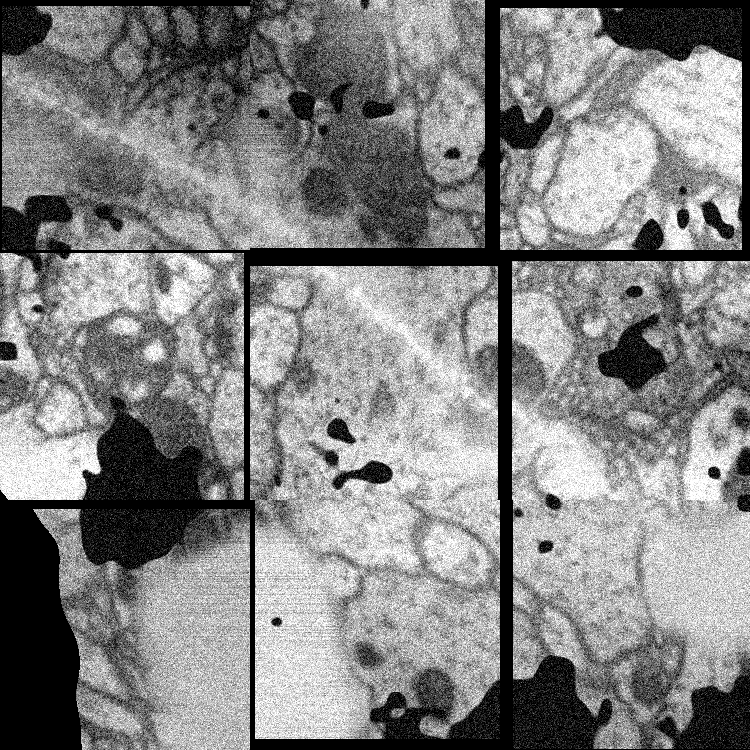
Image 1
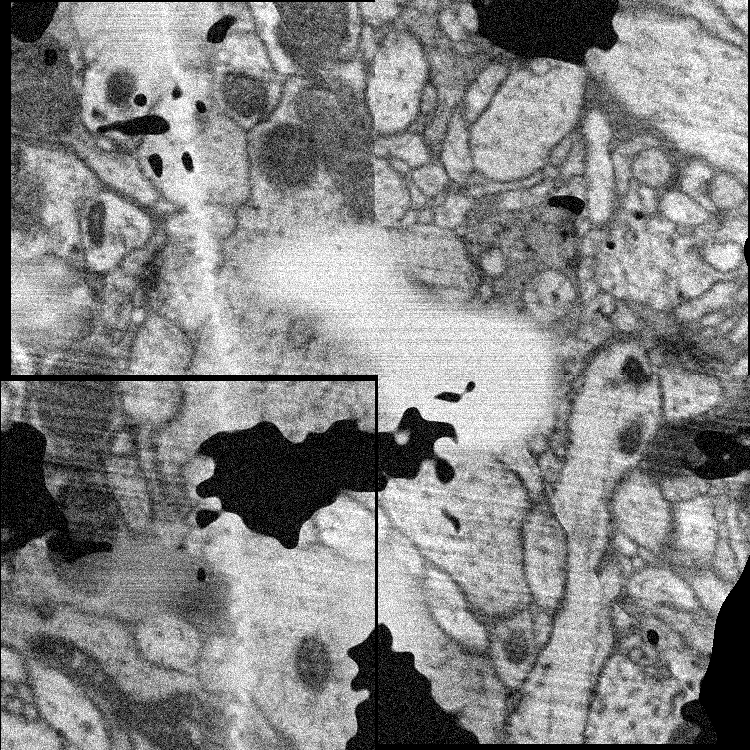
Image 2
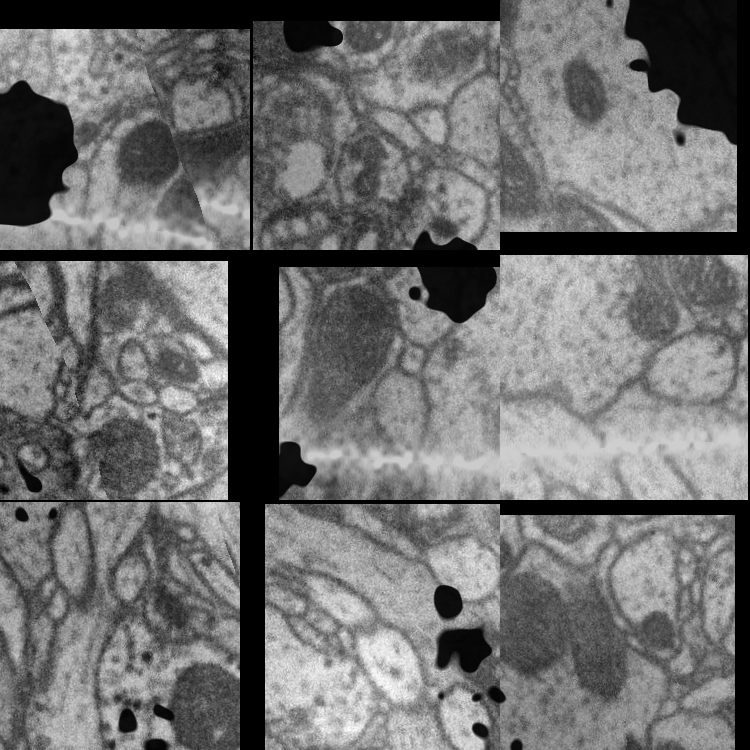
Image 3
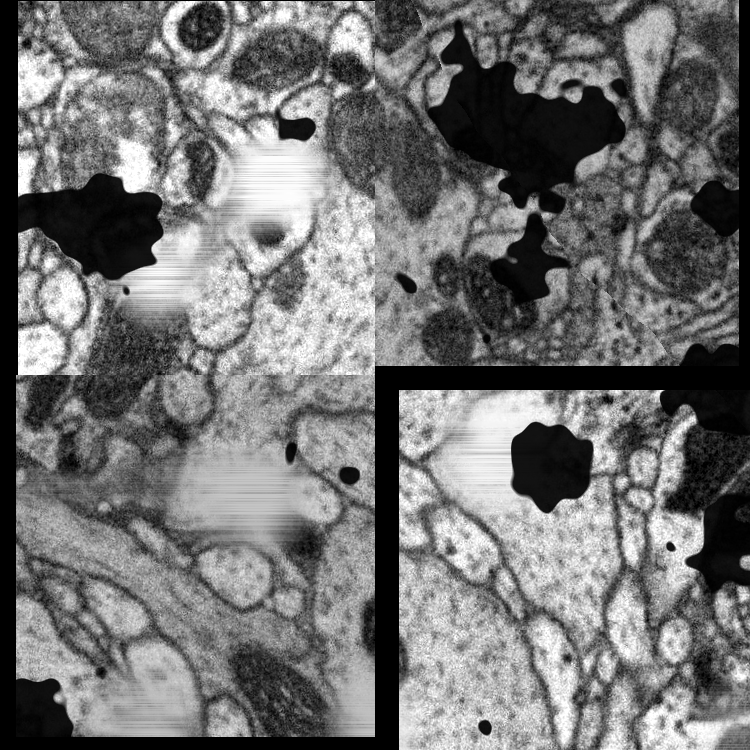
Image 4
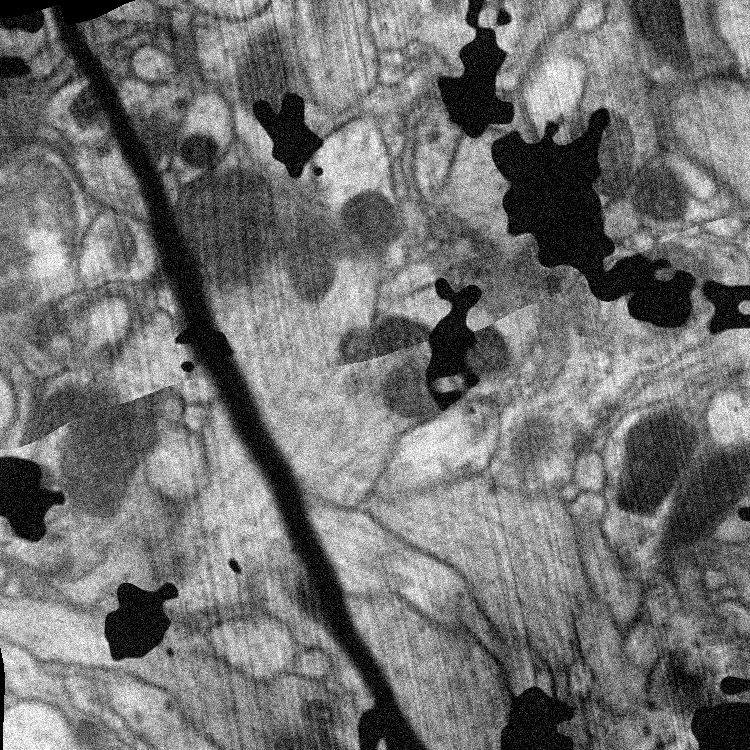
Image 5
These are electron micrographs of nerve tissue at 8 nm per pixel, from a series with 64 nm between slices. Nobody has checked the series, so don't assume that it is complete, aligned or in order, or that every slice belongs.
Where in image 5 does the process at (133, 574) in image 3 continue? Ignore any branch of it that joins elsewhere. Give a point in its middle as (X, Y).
(641, 643)

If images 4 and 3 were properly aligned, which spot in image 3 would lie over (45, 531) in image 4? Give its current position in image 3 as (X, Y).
(274, 536)

